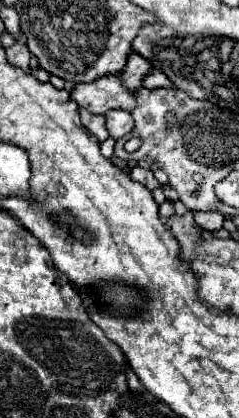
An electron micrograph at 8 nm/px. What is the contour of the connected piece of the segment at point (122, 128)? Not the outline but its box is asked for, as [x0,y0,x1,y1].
[105,110,133,140]

